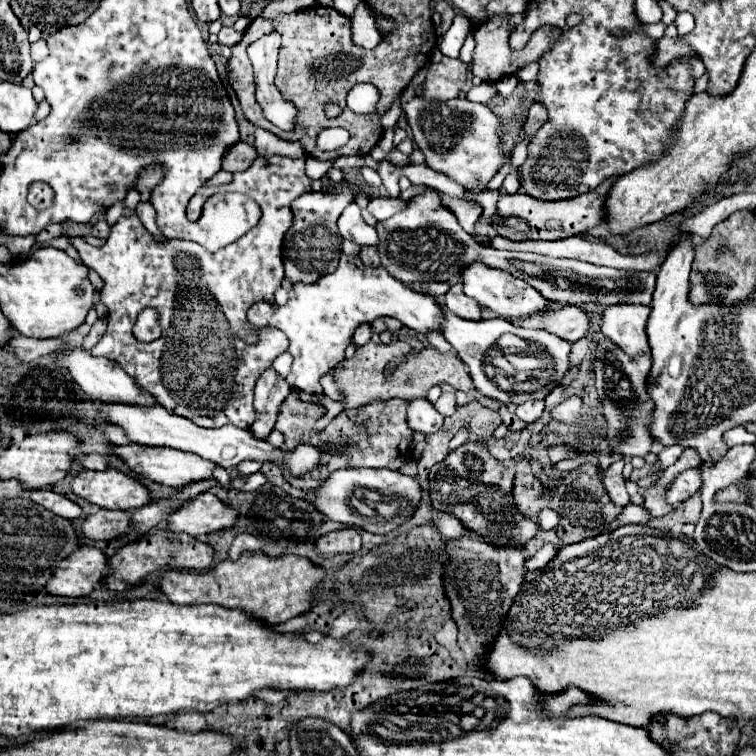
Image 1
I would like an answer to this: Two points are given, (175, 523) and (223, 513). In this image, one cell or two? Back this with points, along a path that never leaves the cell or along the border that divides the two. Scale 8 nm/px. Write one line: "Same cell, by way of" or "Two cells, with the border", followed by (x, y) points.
Same cell, by way of (184, 518)

